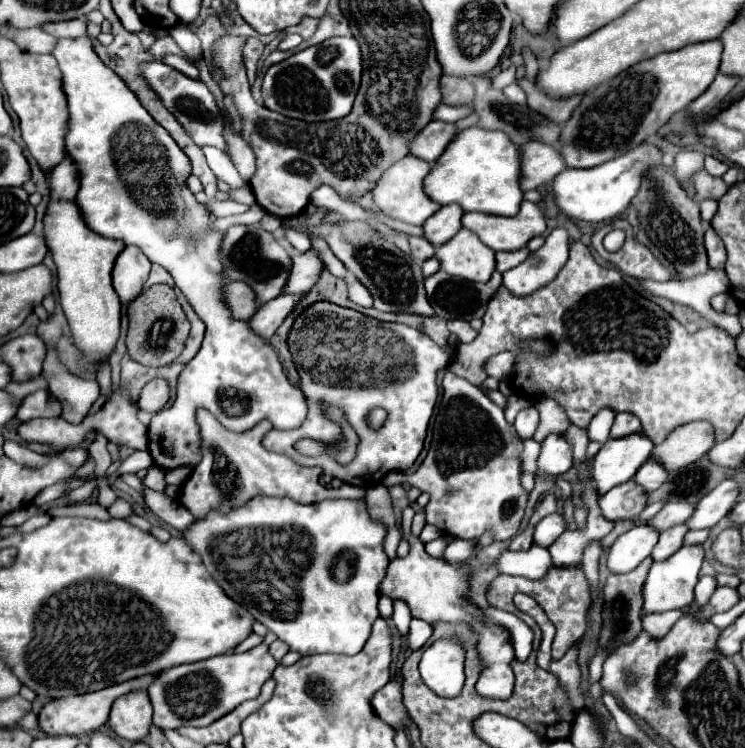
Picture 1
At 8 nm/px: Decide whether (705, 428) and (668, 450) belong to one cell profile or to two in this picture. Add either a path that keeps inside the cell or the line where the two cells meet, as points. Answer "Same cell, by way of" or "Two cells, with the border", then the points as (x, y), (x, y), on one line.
Same cell, by way of (689, 443)

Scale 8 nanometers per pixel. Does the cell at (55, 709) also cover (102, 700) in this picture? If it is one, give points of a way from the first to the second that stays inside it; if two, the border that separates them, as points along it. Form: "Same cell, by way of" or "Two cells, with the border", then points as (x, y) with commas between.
Same cell, by way of (79, 713)

